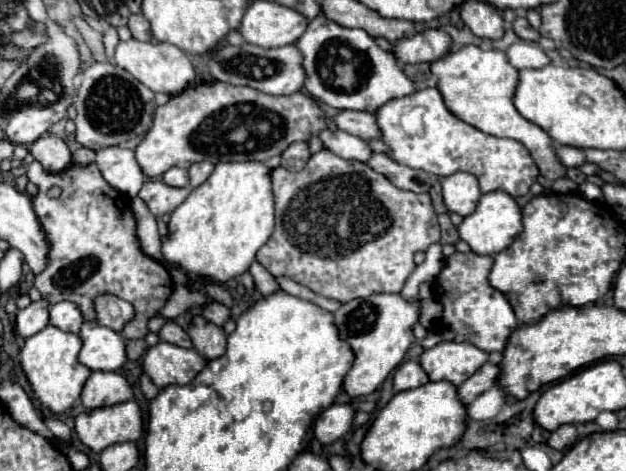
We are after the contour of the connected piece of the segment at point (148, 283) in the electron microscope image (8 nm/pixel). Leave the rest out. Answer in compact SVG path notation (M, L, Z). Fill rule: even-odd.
M34 160L28 166L26 176L38 186L32 206L48 242L48 264L40 274L36 274L36 290L50 304L62 300L74 302L84 320L92 320L92 300L96 296L104 292L120 296L136 308L136 320L124 328L122 336L128 340L144 338L148 334L148 318L156 316L164 306L174 282L158 260L142 254L136 238L136 220L130 210L130 198L108 186L96 164L72 164L64 172L50 174ZM52 186L62 190L58 198L48 196Z

